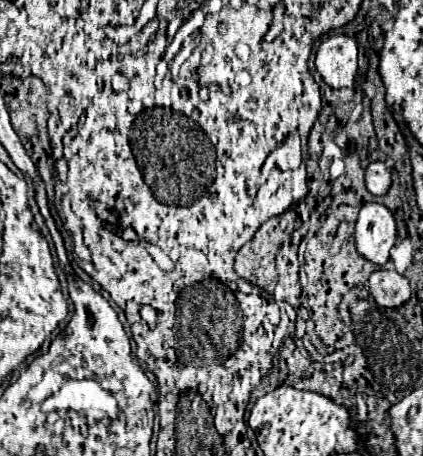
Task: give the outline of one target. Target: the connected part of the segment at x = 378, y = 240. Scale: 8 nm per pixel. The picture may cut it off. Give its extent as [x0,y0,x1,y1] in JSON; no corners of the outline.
[355,202,397,266]

